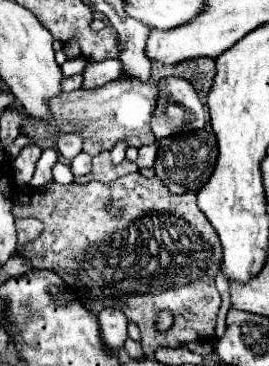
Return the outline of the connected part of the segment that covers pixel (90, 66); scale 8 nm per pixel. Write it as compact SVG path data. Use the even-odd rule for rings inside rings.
M105 59L99 63L87 63L83 69L83 85L81 89L95 89L95 87L103 87L109 81L119 79L123 71L123 65L119 59Z

